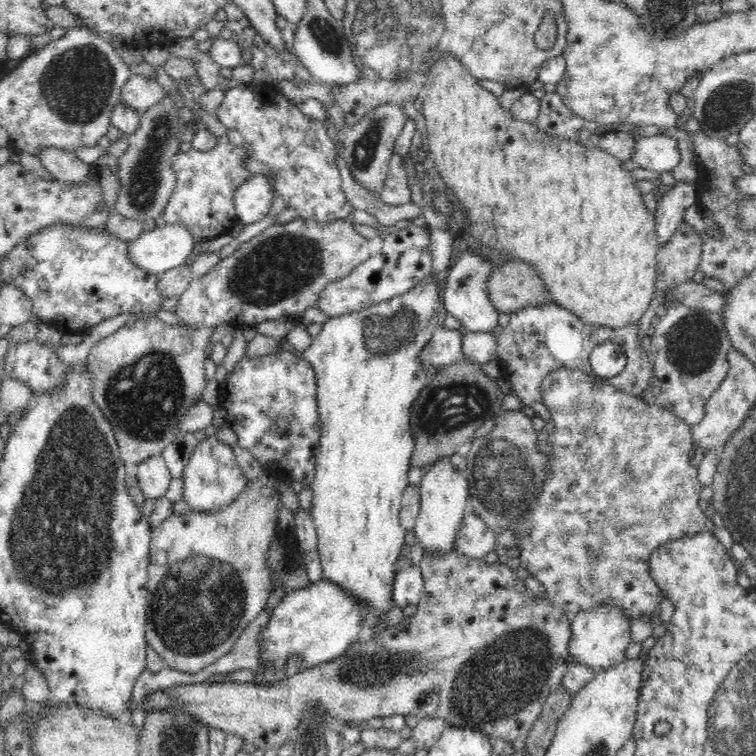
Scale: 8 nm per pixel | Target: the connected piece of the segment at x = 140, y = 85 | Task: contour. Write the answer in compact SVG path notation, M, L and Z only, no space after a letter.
M133 74L122 88L122 102L132 107L140 116L144 115L152 106L163 102L165 90L157 80Z

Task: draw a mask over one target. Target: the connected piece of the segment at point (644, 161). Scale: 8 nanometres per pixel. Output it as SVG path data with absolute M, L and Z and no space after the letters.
M667 135L646 136L636 140L632 161L642 169L657 173L673 171L681 157L678 142Z

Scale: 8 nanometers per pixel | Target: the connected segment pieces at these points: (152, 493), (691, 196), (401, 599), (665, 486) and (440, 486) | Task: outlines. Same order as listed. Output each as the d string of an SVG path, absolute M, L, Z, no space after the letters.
M151 455L144 462L140 462L137 465L137 475L145 496L151 499L164 497L174 479L162 455Z
M677 181L674 186L662 187L654 213L657 237L661 244L666 244L674 236L685 210L697 201L697 187L692 183Z
M412 565L407 570L396 573L392 590L395 605L400 608L417 605L423 594L423 585L423 573L419 566Z
M562 367L552 371L543 378L542 384L543 404L550 411L550 418L554 421L554 432L550 434L548 443L552 446L548 459L550 459L550 468L548 468L548 478L542 482L542 490L538 490L538 498L530 502L529 510L525 512L523 518L517 519L508 529L515 530L520 535L520 542L516 547L520 547L522 552L518 557L522 566L528 571L530 577L534 577L546 588L545 595L556 607L564 609L566 613L576 614L589 608L602 605L612 605L622 607L628 621L639 616L652 616L658 607L661 606L665 595L657 586L651 574L650 558L654 550L660 548L668 542L678 540L678 538L692 538L700 532L706 530L706 516L704 511L699 508L699 498L701 484L698 480L697 468L690 465L688 454L692 450L692 433L690 425L681 418L674 416L669 410L654 404L648 404L640 396L634 396L621 391L614 386L612 381L603 381L597 377L586 374L583 370L568 369Z
M450 457L436 460L422 477L418 484L421 510L413 531L418 538L417 542L424 550L442 555L455 551L456 536L459 534L470 503L467 486L467 479L450 463Z

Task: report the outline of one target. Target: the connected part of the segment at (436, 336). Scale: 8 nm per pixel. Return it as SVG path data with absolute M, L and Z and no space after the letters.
M440 323L425 348L430 356L430 366L440 370L462 358L462 336L458 329L450 330Z

